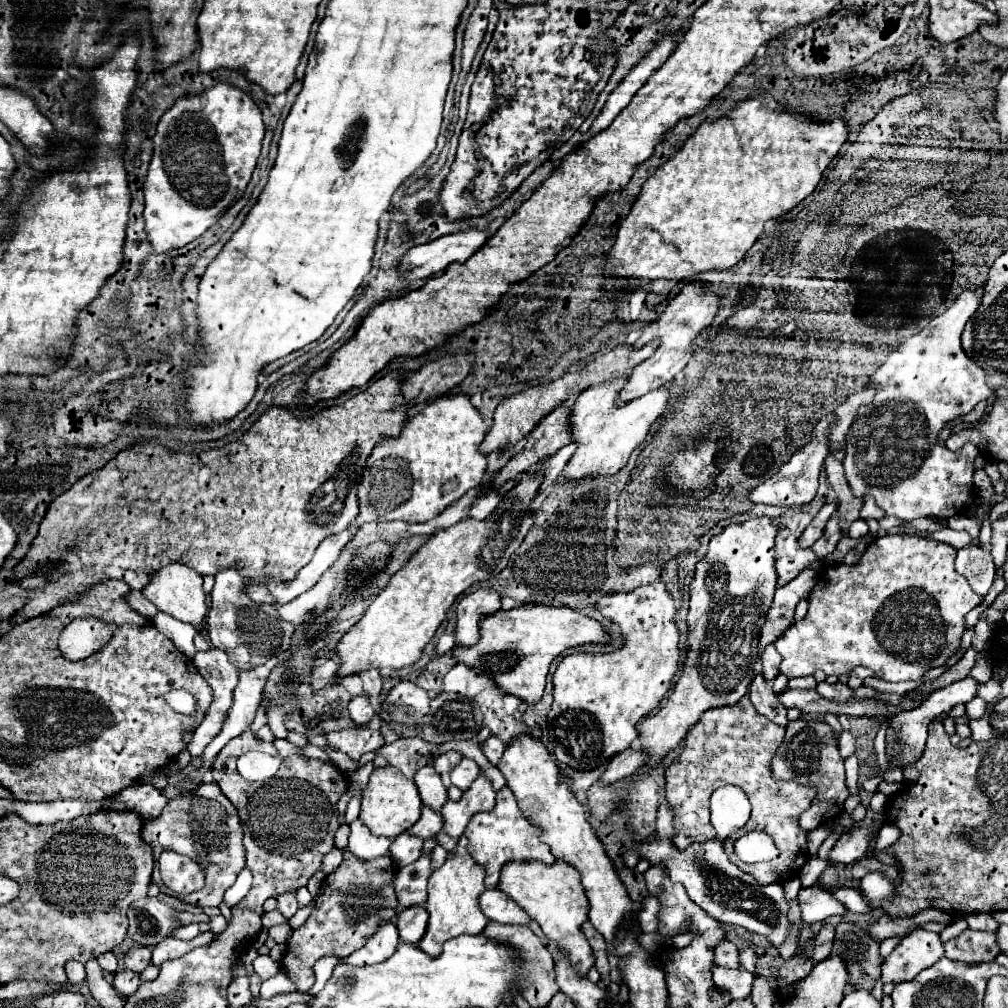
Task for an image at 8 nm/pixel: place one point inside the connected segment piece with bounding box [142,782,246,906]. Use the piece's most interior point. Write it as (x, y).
(204, 824)

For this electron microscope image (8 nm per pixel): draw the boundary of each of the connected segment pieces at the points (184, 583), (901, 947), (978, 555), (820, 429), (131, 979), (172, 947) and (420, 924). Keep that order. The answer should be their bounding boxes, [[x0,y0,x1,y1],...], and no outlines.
[[144,562,206,630],[882,930,944,982],[956,544,994,596],[748,412,838,506],[112,970,140,996],[152,932,212,966],[396,906,428,944]]

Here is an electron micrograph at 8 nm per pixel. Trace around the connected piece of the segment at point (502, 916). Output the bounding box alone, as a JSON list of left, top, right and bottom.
[480,890,530,924]

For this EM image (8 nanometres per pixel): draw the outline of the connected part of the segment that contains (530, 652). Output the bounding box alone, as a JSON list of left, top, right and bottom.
[452,604,608,704]

